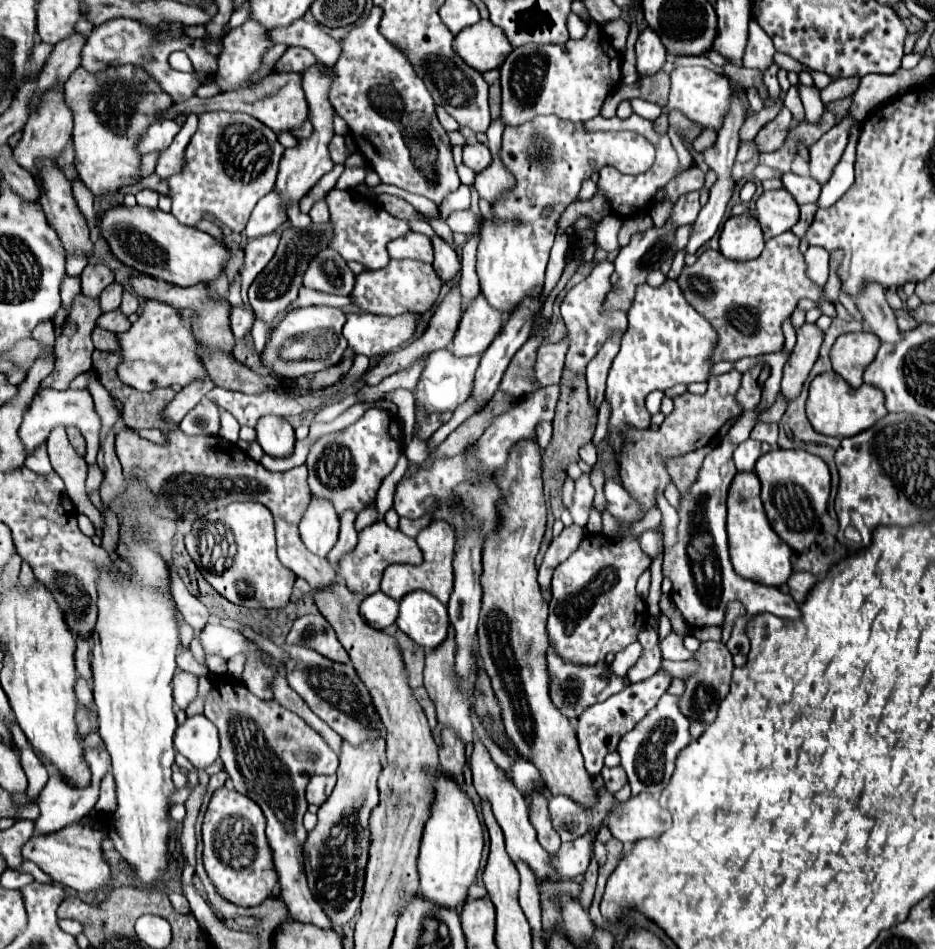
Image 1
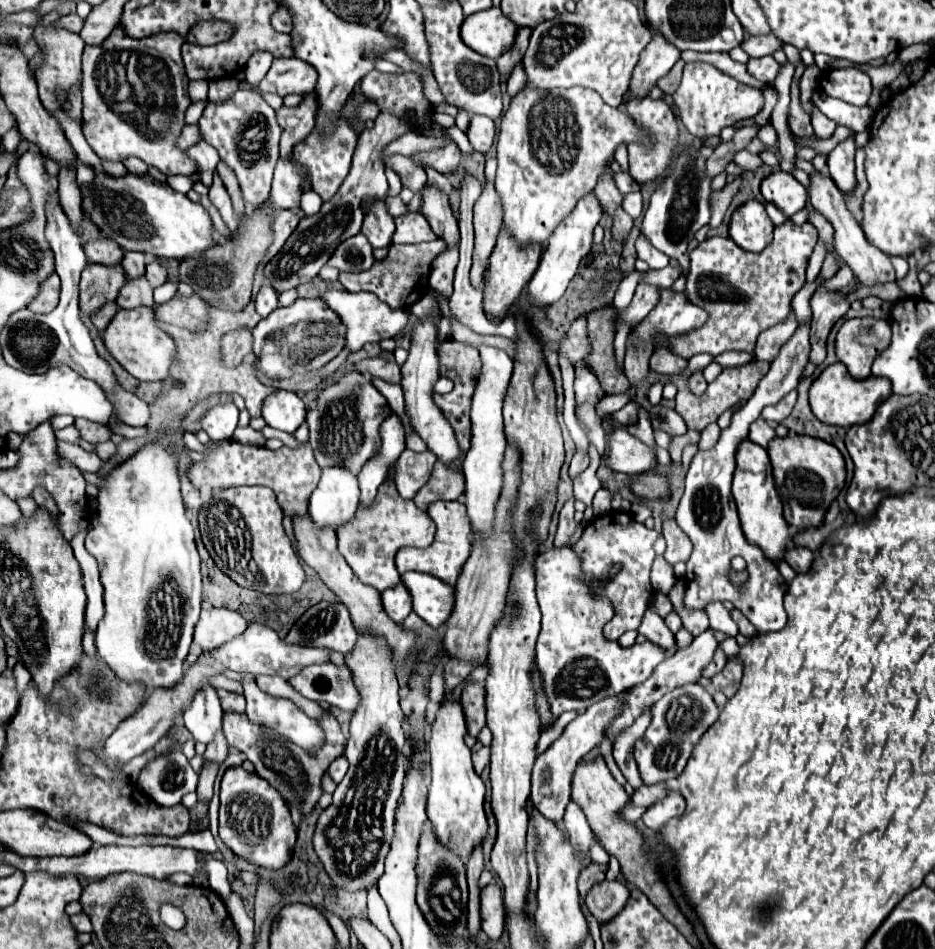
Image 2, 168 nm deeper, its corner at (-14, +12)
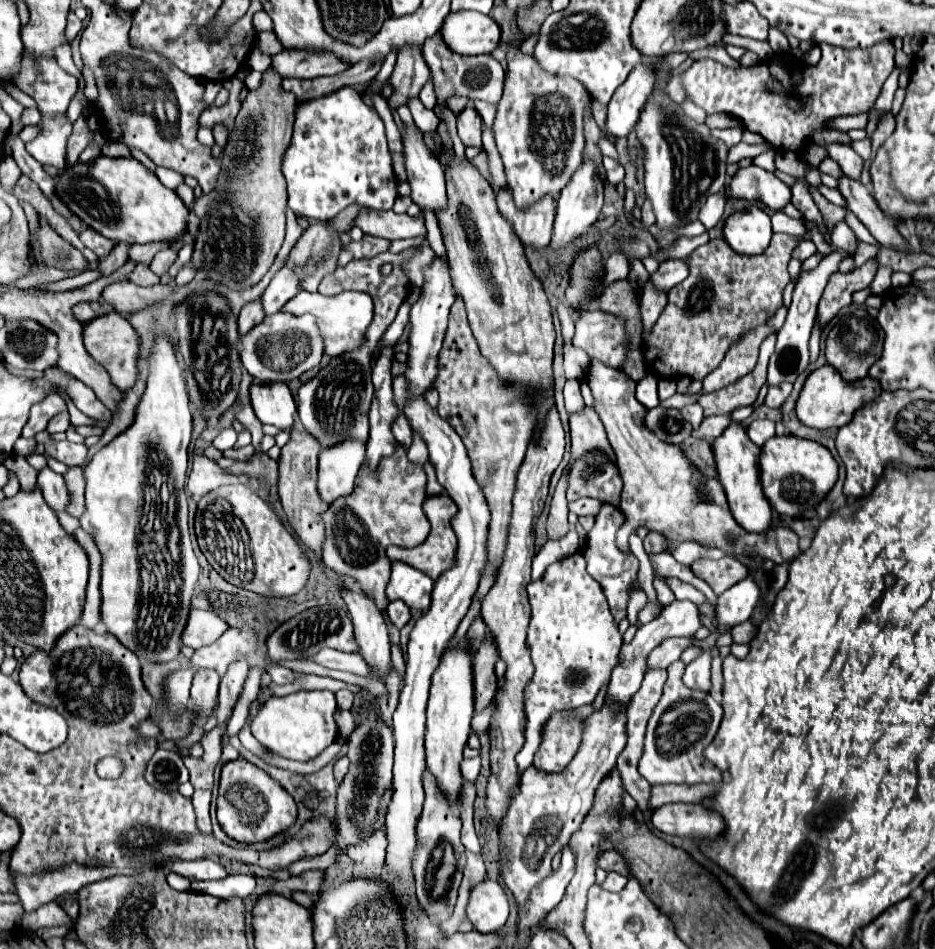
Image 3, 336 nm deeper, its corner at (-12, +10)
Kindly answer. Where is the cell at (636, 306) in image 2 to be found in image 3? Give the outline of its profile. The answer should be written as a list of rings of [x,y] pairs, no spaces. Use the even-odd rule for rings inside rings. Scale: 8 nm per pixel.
[[[665,260],[655,274],[651,274],[651,282],[655,290],[659,292],[669,292],[673,286],[683,282],[687,278],[689,270],[685,260]]]

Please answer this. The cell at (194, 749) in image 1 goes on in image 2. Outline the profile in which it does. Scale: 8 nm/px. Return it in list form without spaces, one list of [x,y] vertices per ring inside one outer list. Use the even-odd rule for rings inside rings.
[[[213,686],[201,688],[195,694],[191,706],[183,712],[187,730],[193,734],[195,740],[203,744],[209,744],[215,732],[221,730],[221,718],[223,718],[223,710],[219,704],[217,690]]]

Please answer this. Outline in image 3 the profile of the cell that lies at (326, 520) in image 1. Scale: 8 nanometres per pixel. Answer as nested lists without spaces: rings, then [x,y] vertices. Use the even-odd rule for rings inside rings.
[[[351,440],[335,448],[327,448],[319,454],[319,480],[317,490],[323,502],[333,500],[353,492],[357,472],[363,464],[365,444]]]

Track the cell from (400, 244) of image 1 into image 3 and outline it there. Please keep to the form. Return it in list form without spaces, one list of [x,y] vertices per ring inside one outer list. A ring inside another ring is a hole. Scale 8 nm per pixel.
[[[363,210],[355,220],[355,226],[359,226],[365,234],[385,238],[385,240],[417,238],[427,234],[423,216],[411,218],[407,214],[395,214],[393,210],[381,210],[381,212]]]

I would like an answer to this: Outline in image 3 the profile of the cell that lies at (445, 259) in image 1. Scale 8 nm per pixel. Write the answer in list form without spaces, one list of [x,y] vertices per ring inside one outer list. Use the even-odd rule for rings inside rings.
[[[405,128],[403,148],[411,186],[411,200],[421,210],[431,210],[435,214],[441,212],[441,208],[445,208],[447,204],[447,192],[445,192],[445,172],[439,160],[425,146],[423,136],[409,128]]]

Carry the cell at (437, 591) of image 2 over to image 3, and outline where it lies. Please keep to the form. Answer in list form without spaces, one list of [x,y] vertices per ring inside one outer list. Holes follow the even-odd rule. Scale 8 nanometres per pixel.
[[[393,562],[391,580],[387,584],[389,600],[403,600],[409,608],[427,612],[431,604],[431,590],[433,580],[427,574],[411,568],[409,564]]]

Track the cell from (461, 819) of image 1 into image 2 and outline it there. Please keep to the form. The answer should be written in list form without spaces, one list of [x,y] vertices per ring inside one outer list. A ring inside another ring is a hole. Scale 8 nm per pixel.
[[[451,690],[445,692],[435,720],[431,724],[431,738],[427,742],[431,752],[431,784],[429,784],[429,802],[427,816],[433,824],[435,834],[445,846],[451,846],[459,856],[469,856],[471,850],[487,836],[487,818],[483,810],[485,802],[485,784],[475,774],[471,764],[471,750],[465,746],[467,722],[461,708],[461,702],[453,696]]]

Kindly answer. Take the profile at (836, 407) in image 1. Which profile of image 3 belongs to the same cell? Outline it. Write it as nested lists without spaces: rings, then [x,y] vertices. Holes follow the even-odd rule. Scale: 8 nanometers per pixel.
[[[825,364],[823,368],[815,370],[807,378],[807,382],[805,382],[805,386],[803,386],[801,394],[799,394],[799,400],[797,400],[797,408],[795,408],[797,410],[797,418],[805,426],[817,428],[817,430],[841,428],[853,418],[853,414],[859,408],[863,408],[865,404],[873,402],[881,392],[883,392],[881,384],[877,384],[877,380],[873,380],[871,376],[865,376],[865,378],[855,380],[855,382],[847,382],[847,380],[841,378],[841,374],[833,366]]]

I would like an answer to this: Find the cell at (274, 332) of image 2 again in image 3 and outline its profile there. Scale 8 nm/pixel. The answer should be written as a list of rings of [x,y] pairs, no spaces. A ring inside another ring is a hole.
[[[277,312],[273,316],[265,316],[261,324],[257,324],[249,334],[241,340],[241,362],[247,372],[263,382],[291,382],[299,378],[303,372],[317,368],[323,360],[325,344],[321,334],[317,332],[317,320],[313,316],[289,316],[285,312]]]

